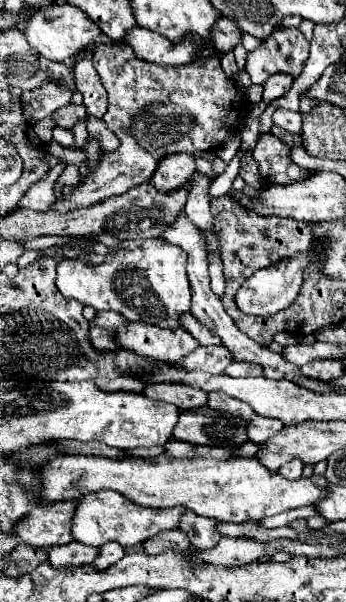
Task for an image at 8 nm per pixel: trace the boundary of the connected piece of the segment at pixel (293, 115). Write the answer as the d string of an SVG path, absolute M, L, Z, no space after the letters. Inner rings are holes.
M277 108L273 114L273 124L287 130L287 132L301 132L301 114L299 112L291 112L291 110L283 110Z

